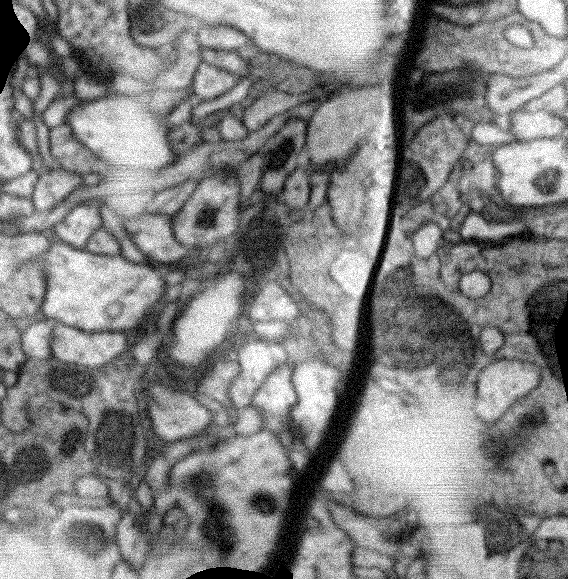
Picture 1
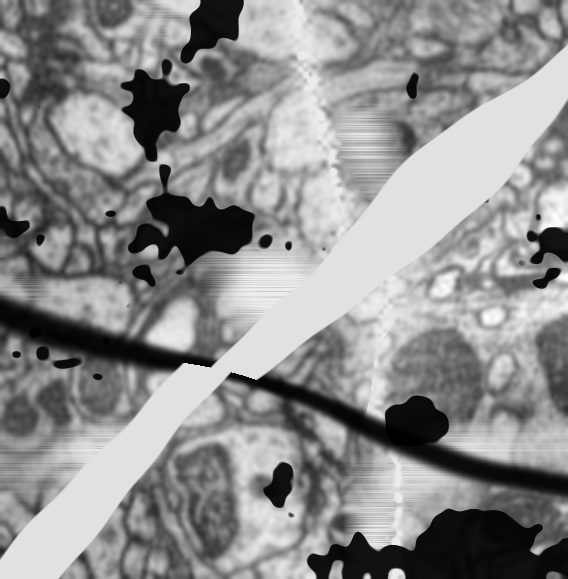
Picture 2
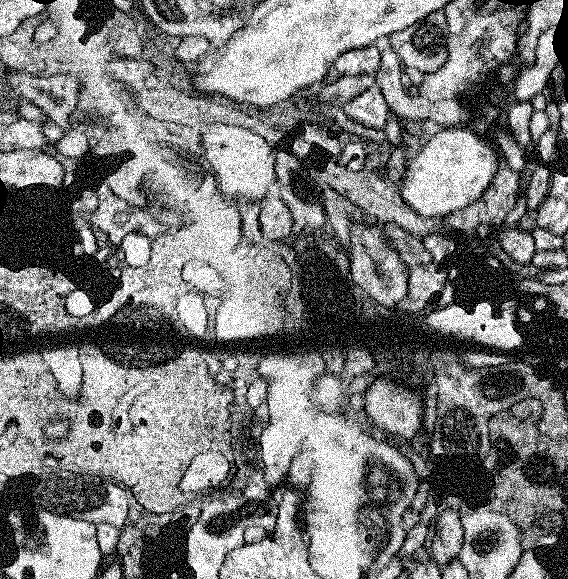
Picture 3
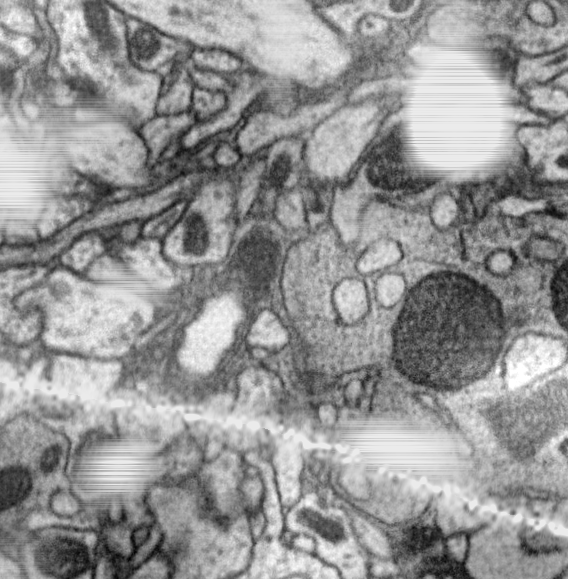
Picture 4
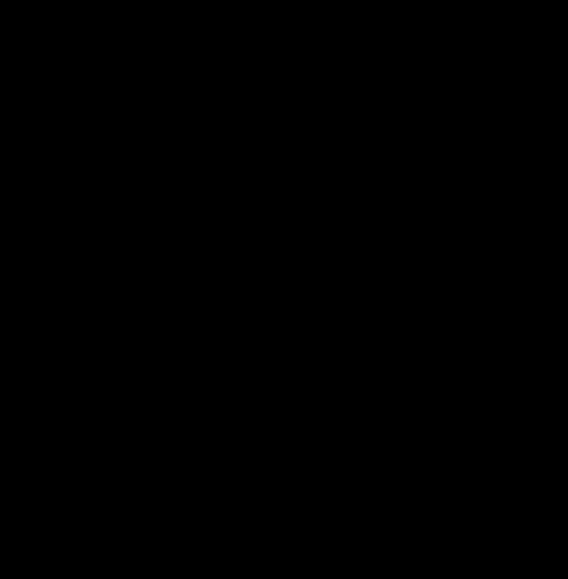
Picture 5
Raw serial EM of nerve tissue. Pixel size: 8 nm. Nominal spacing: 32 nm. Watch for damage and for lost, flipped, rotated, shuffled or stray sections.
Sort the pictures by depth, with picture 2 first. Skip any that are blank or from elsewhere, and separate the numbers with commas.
2, 3, 1, 4

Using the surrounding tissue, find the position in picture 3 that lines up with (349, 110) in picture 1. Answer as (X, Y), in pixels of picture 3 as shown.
(233, 143)

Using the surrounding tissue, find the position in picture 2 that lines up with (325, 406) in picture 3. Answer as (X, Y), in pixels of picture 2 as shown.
(263, 415)

